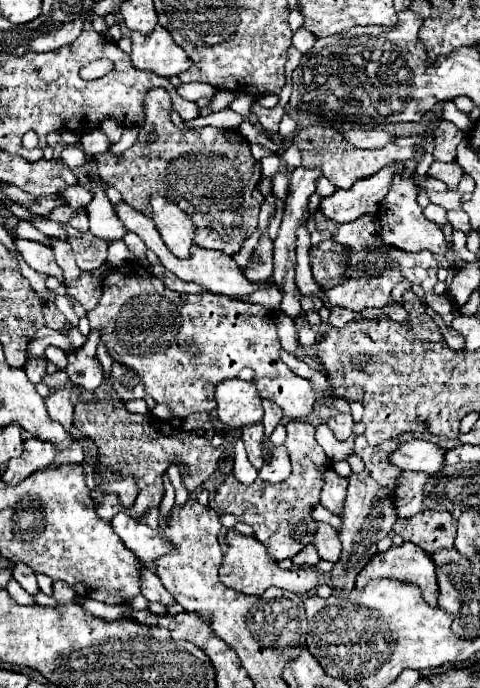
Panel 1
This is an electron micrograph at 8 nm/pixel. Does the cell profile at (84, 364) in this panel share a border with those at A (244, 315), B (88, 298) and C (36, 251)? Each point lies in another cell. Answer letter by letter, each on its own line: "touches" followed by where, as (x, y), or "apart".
A: touches (99, 332)
B: apart
C: apart

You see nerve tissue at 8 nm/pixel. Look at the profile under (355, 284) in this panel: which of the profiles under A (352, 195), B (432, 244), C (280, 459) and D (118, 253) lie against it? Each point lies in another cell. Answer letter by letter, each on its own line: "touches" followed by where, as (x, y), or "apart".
A: touches (345, 222)
B: touches (397, 247)
C: apart
D: apart

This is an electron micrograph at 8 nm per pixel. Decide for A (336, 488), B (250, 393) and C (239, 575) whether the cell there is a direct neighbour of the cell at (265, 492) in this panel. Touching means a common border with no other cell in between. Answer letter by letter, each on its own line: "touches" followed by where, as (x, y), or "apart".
A: touches (323, 482)
B: apart
C: touches (265, 548)

